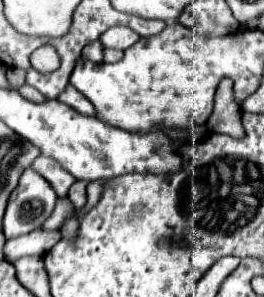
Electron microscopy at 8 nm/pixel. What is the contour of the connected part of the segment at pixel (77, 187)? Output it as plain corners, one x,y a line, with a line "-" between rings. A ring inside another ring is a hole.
75,181
75,185
71,185
71,189
69,189
69,199
75,205
75,209
81,209
85,205
85,201
87,201
85,187
87,187
85,181

